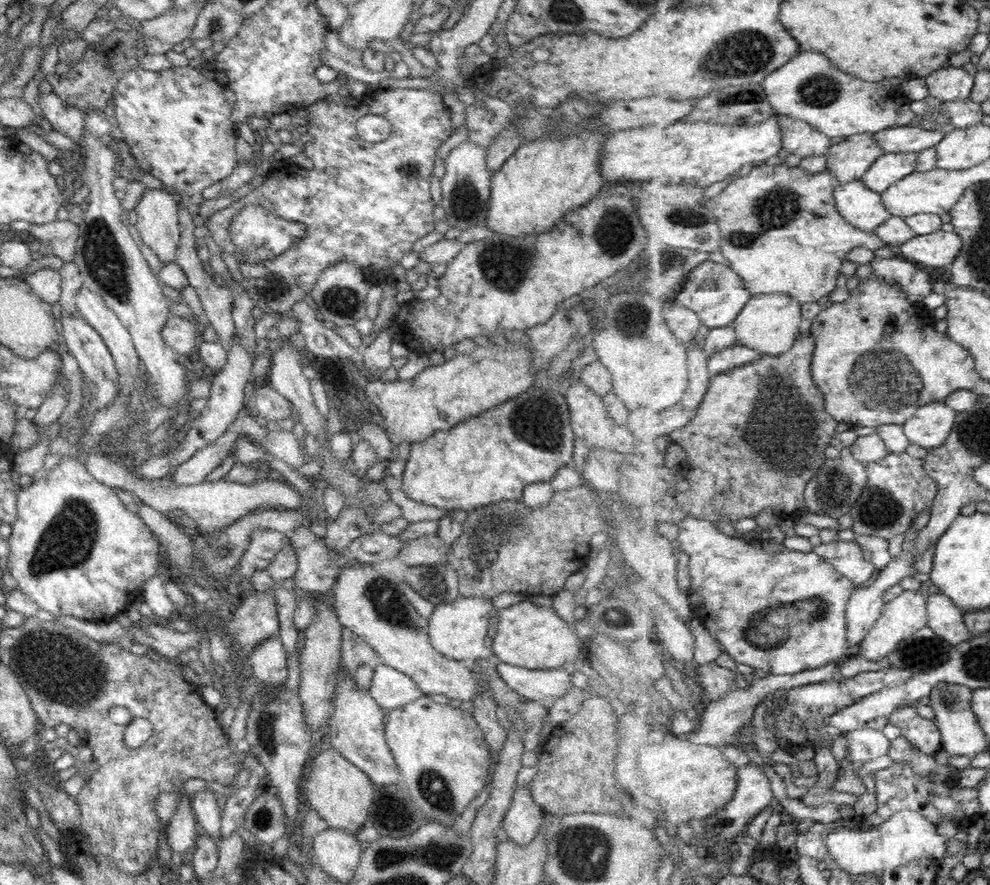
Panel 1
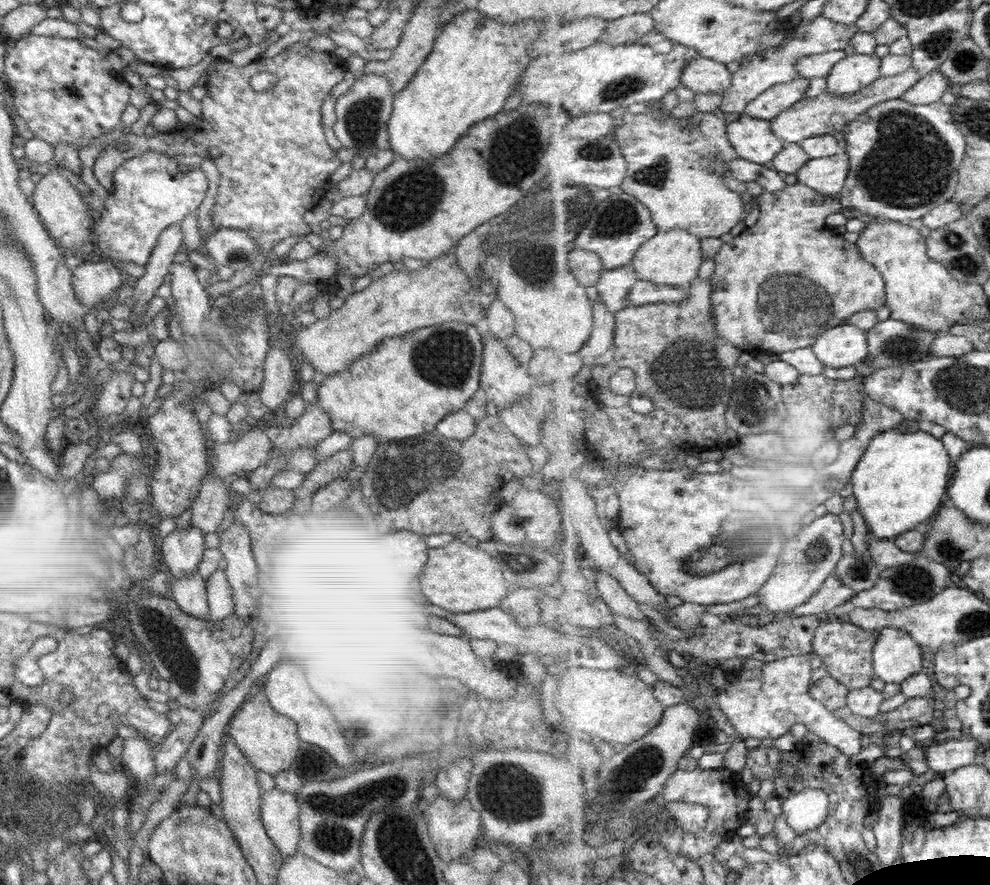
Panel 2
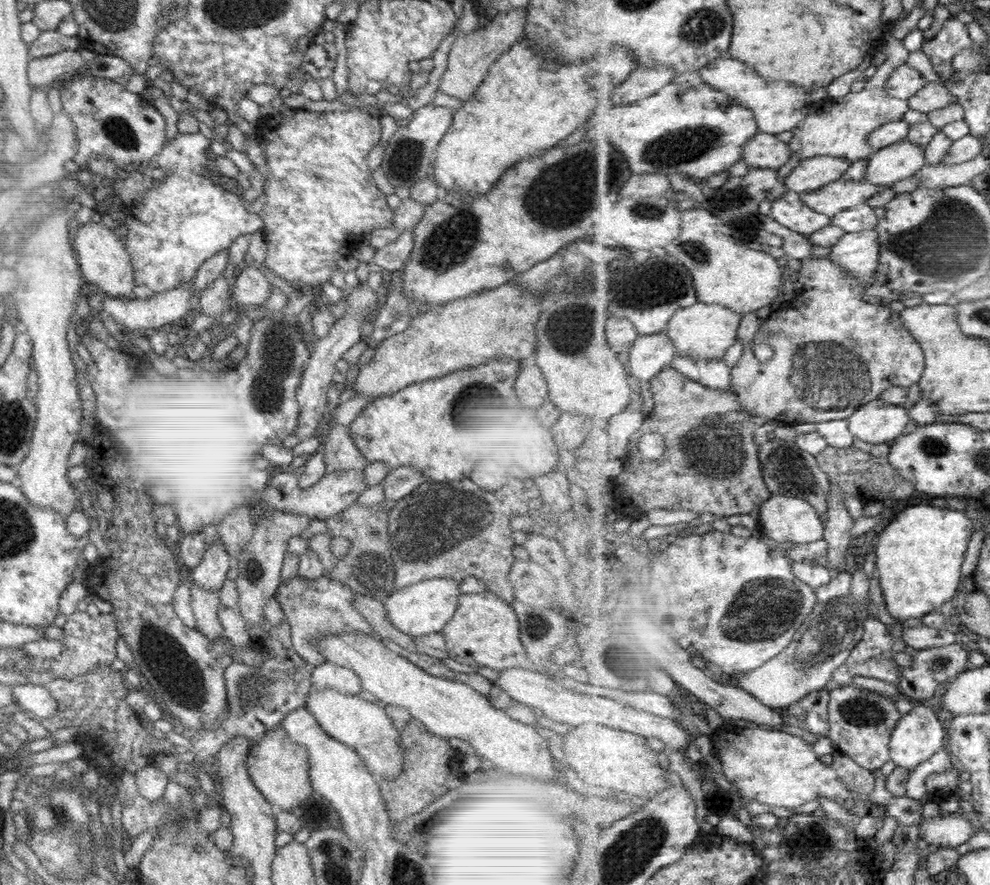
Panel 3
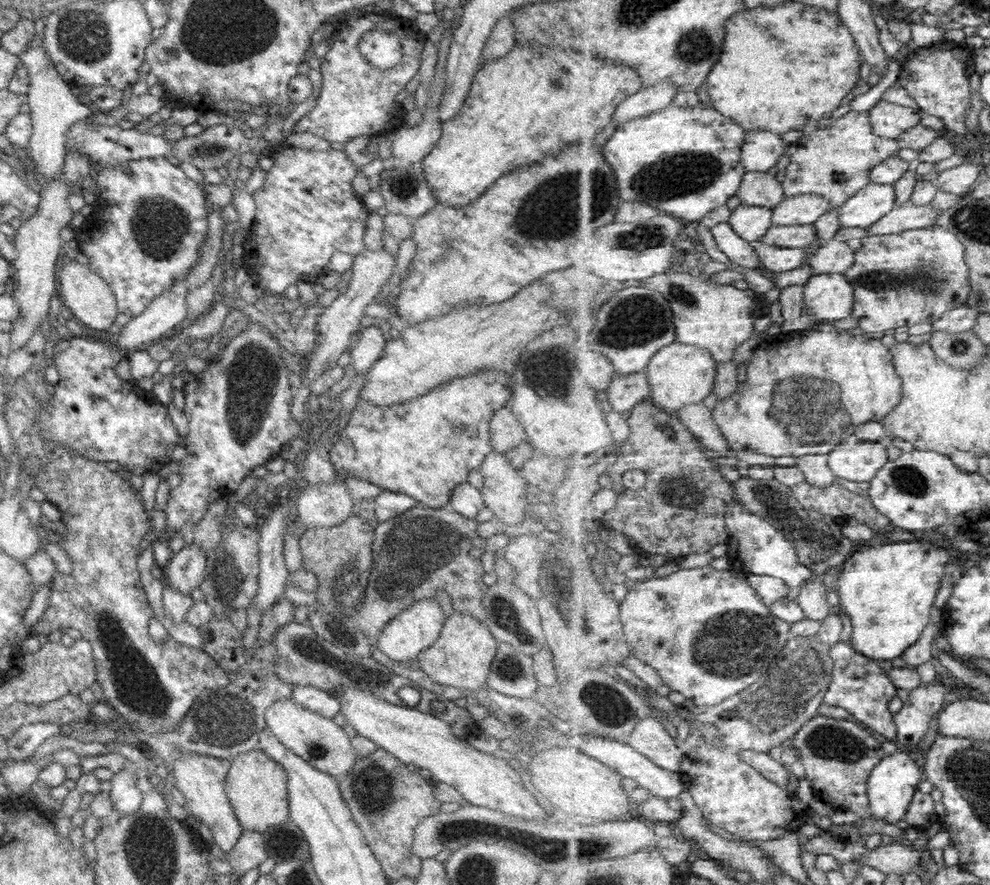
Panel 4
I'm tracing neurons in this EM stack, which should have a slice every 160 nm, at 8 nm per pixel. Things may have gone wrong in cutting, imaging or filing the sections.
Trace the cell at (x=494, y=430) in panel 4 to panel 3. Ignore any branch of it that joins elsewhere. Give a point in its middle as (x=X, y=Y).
(x=530, y=388)

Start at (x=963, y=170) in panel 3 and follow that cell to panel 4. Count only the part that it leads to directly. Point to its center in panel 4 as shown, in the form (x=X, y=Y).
(x=909, y=216)

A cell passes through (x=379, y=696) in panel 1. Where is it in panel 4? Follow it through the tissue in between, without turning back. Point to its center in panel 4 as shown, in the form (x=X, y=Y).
(x=327, y=706)

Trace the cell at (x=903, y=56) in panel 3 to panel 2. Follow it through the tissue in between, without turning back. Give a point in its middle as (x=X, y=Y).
(x=758, y=73)

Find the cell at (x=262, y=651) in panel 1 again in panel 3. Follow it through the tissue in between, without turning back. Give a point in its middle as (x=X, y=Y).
(x=205, y=606)

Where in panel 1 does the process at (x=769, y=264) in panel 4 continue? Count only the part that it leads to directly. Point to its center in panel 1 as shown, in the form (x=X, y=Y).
(x=864, y=207)

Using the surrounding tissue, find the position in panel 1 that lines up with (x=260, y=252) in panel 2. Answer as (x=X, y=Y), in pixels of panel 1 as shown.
(x=355, y=299)

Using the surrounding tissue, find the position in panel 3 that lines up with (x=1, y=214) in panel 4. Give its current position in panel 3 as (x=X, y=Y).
(x=18, y=187)

